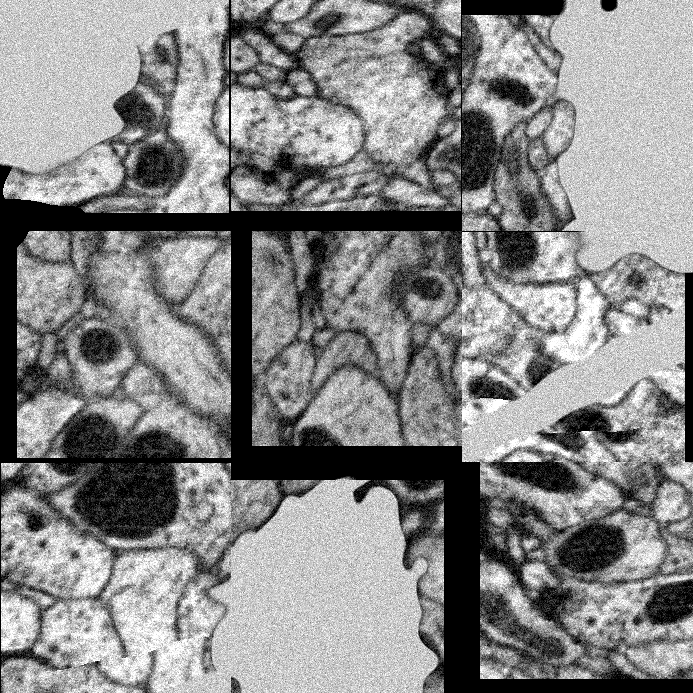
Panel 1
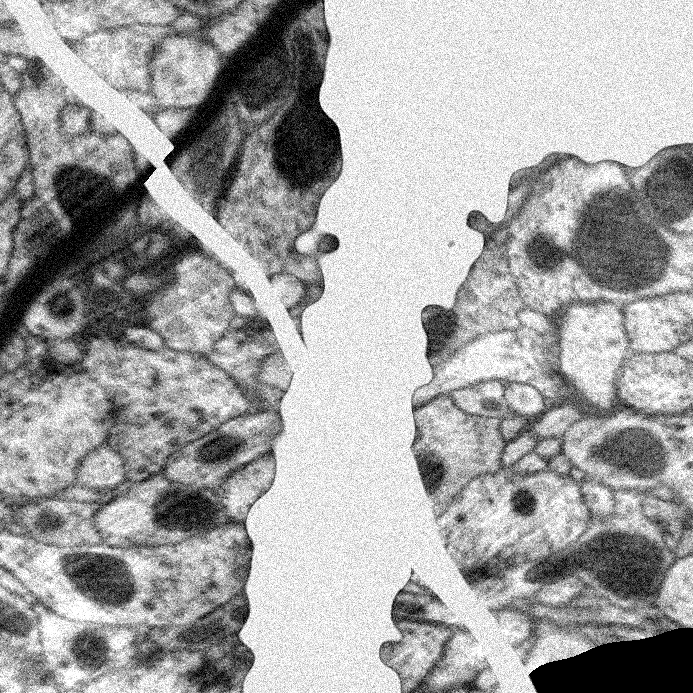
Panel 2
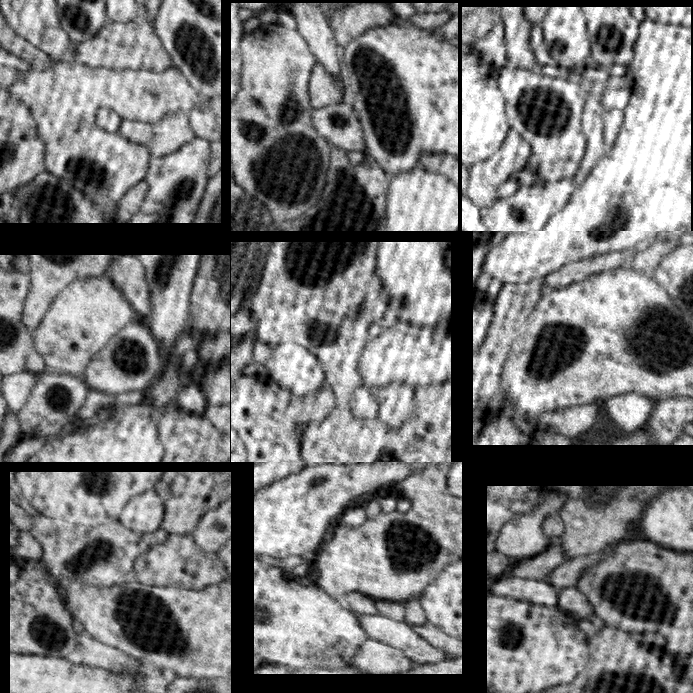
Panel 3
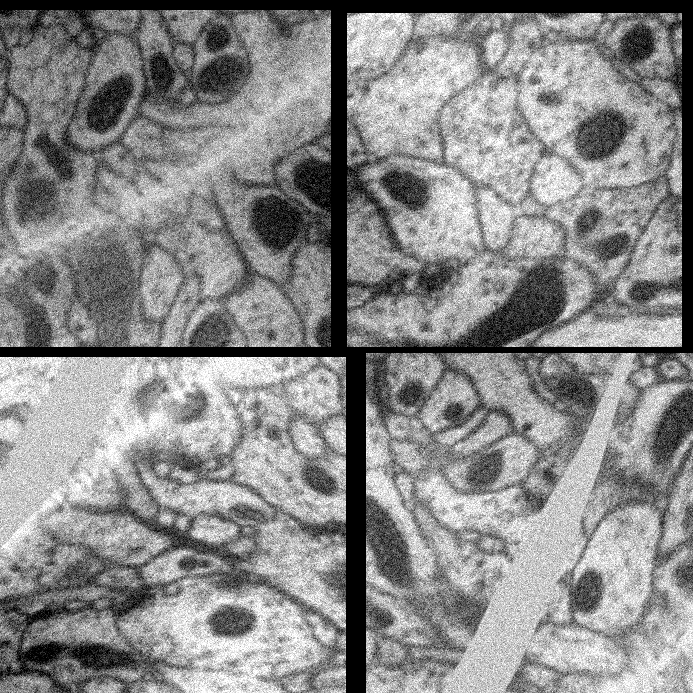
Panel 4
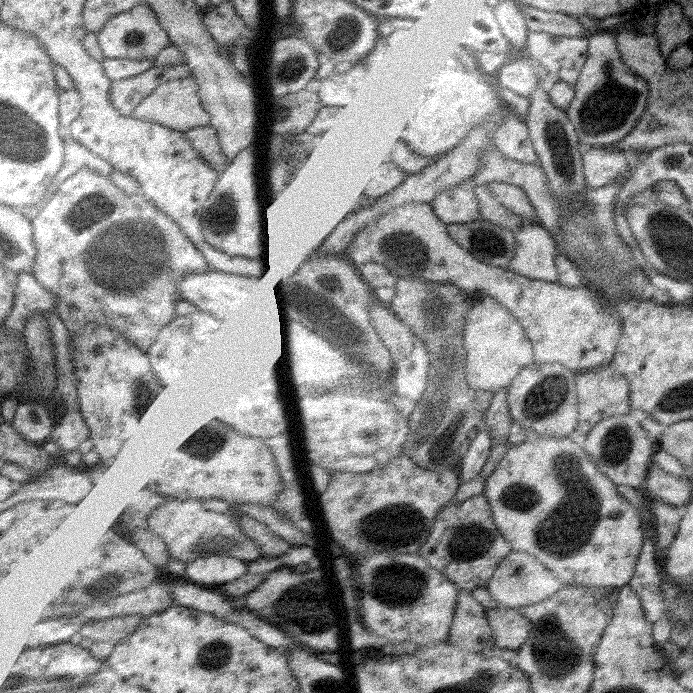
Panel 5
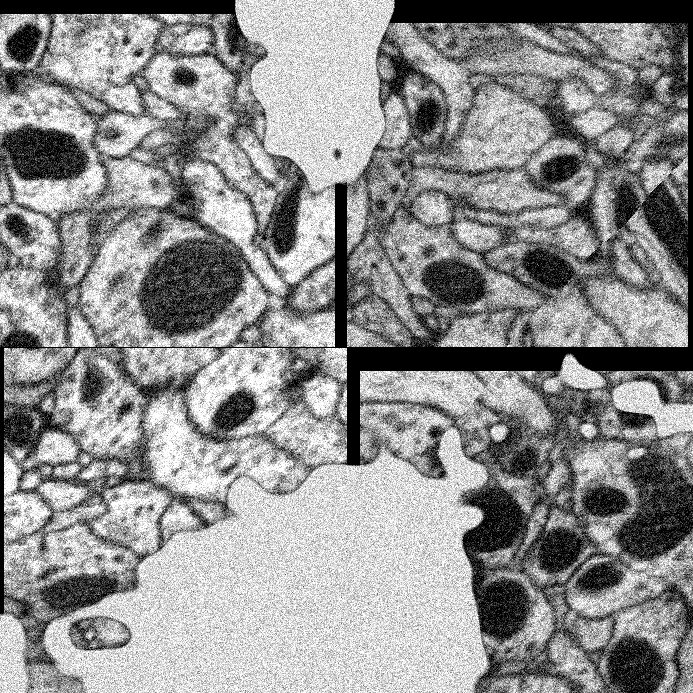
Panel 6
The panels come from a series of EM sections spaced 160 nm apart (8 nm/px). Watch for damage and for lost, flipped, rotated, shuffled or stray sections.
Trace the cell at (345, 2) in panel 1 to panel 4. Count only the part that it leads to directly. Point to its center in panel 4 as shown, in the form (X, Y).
(243, 504)

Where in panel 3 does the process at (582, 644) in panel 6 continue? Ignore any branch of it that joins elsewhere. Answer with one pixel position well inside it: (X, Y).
(177, 563)

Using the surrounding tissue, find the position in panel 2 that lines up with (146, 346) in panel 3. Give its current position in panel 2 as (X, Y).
(87, 288)

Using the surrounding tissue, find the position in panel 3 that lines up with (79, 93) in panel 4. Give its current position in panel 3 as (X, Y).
(247, 76)

